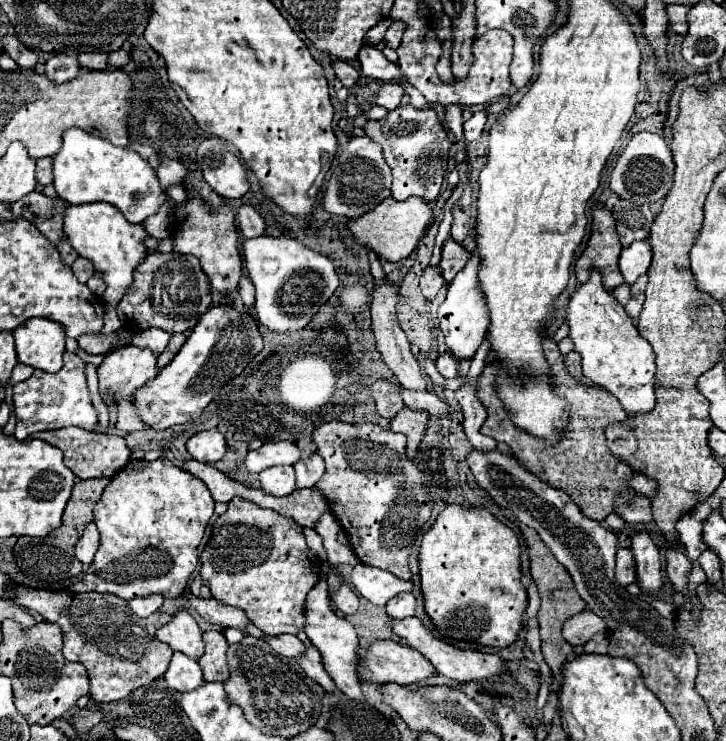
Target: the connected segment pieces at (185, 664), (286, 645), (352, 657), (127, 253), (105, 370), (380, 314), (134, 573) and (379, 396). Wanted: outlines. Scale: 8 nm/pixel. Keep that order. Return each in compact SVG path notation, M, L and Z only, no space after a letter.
M180 652L172 654L170 666L168 666L164 678L166 678L168 686L178 692L194 690L204 680L198 662L194 658L188 658L186 654L180 654Z
M280 634L280 636L266 636L266 642L274 648L274 652L282 654L282 656L290 656L290 658L298 658L306 652L308 644L300 642L298 636L292 634Z
M320 580L318 586L314 586L306 598L306 626L304 632L312 646L316 646L322 654L322 662L326 666L326 672L334 678L336 686L340 692L344 692L348 698L356 700L356 702L366 702L366 696L362 692L362 680L358 676L358 636L356 630L350 622L346 622L344 618L340 618L332 606L330 606L330 598L328 598L328 584L326 580Z
M92 202L86 206L70 206L66 210L64 232L78 256L90 260L94 264L94 272L106 282L106 292L102 296L104 308L114 310L120 304L126 290L130 290L136 268L148 256L148 248L144 246L148 232L144 224L126 222L124 214L106 202Z
M124 346L106 354L104 362L98 366L100 394L106 400L106 394L112 396L110 406L116 406L116 398L132 398L136 390L146 386L158 374L156 354L148 348Z
M384 278L382 282L376 282L374 286L374 294L372 294L372 304L370 304L370 312L372 312L372 330L376 334L376 348L378 352L382 354L382 360L390 366L390 370L394 372L398 384L406 390L418 390L418 392L426 392L428 390L428 378L422 376L422 370L420 370L420 364L418 360L412 356L410 352L410 342L406 340L404 332L400 330L398 326L398 320L396 320L396 304L400 300L400 292L398 292L398 286Z
M158 458L152 462L132 460L106 486L100 502L94 506L94 522L100 530L100 548L90 568L80 582L72 584L70 592L108 592L118 598L132 600L150 594L160 594L164 598L178 598L186 592L188 574L198 566L198 546L202 542L204 530L214 516L214 500L210 490L200 478L174 466L168 458Z
M376 380L372 384L372 398L376 400L376 410L382 418L394 418L396 412L400 412L406 404L402 400L400 388L392 380Z

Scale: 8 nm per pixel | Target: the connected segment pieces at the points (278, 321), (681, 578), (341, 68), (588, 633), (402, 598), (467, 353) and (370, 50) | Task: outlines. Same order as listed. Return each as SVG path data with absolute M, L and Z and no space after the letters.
M258 236L254 240L244 240L242 256L256 288L258 320L276 334L304 330L318 308L334 294L340 284L334 264L324 254L310 250L292 238Z
M664 548L664 558L666 558L666 574L670 582L674 584L676 592L686 592L686 582L688 582L688 572L690 572L690 560L676 548Z
M336 60L334 62L334 72L336 72L336 76L338 76L338 80L342 82L344 88L352 88L360 78L360 74L354 70L354 66L350 66L344 60Z
M584 610L578 616L572 616L564 622L562 626L562 636L570 646L578 646L578 644L586 644L596 632L604 632L606 624L602 622L602 618L598 618L594 612Z
M398 594L398 596L394 596L386 604L388 616L398 618L398 620L414 616L414 610L416 610L416 598L414 598L414 594Z
M474 238L474 248L470 250L470 260L466 262L466 266L456 274L456 278L450 282L448 286L448 296L446 300L440 304L438 308L438 320L440 320L440 330L444 332L444 340L448 344L448 348L452 350L452 354L462 360L462 358L472 358L476 348L480 346L480 342L486 336L488 324L490 324L490 310L484 298L484 292L480 288L480 280L478 280L478 268L480 268L480 254L478 254L478 246L476 246L476 238Z
M362 46L358 52L360 70L364 76L374 80L398 80L402 78L402 72L396 64L386 60L386 56L376 46Z

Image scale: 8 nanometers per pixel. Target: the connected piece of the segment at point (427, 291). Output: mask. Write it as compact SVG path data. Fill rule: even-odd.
M428 266L420 276L420 290L426 296L426 300L434 300L434 296L440 292L440 288L446 284L440 266Z

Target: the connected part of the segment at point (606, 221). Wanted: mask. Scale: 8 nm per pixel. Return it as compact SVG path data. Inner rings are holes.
M592 206L592 228L590 240L576 260L576 276L580 282L588 280L590 268L596 268L602 274L606 290L622 284L624 278L618 270L618 256L620 256L620 238L616 234L616 220L612 212L604 206Z

